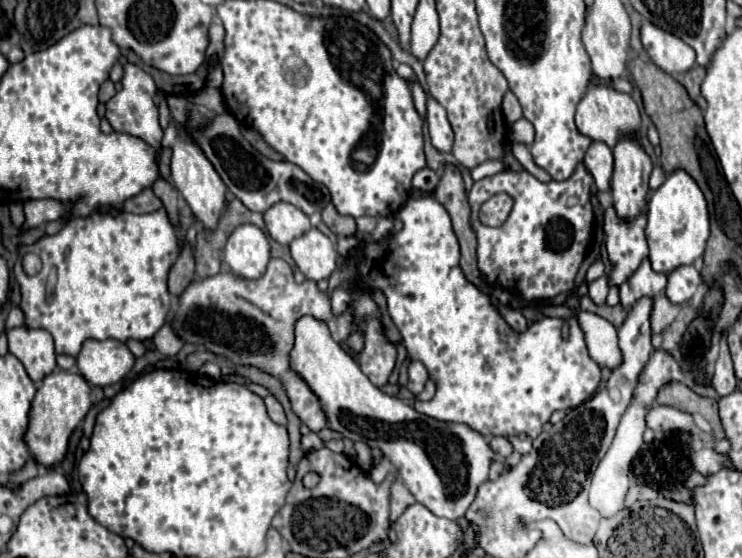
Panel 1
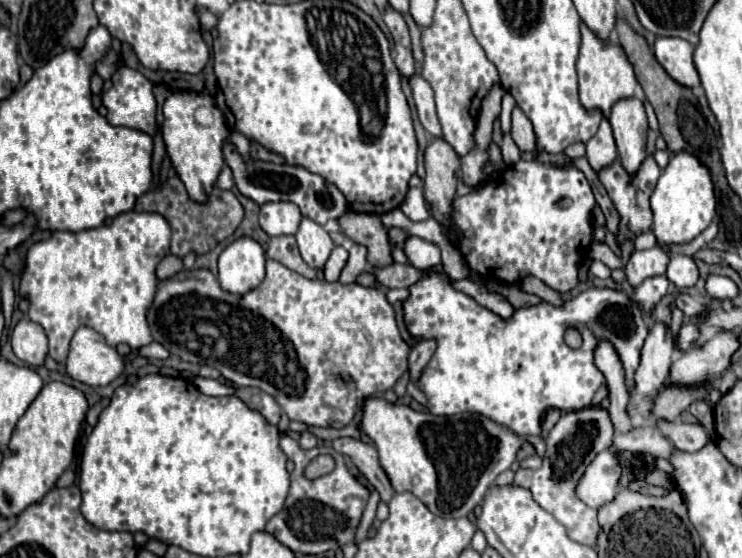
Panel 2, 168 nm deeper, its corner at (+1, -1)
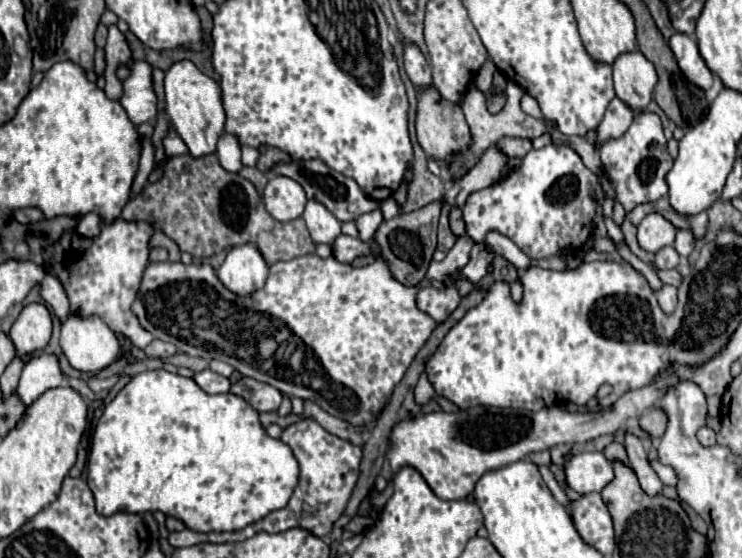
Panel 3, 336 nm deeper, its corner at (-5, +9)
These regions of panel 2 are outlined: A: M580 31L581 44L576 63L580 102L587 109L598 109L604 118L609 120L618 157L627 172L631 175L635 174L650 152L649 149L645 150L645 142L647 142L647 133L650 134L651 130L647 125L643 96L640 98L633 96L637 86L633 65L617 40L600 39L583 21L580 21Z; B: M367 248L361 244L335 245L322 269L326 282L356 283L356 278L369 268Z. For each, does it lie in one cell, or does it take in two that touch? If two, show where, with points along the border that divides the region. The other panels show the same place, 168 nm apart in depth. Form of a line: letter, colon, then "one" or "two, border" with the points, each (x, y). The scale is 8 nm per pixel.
A: two, border (632, 96), (620, 98), (610, 108), (608, 119)
B: two, border (347, 246), (348, 258), (339, 274), (340, 280)

